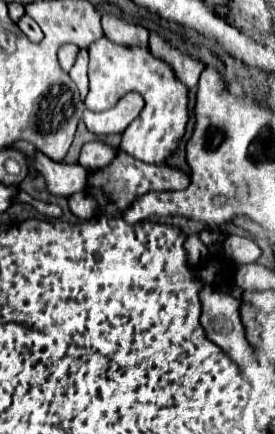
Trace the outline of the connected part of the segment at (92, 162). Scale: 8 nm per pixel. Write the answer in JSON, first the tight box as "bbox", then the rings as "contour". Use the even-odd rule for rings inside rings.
{"bbox":[79,142,115,170],"contour":[[[87,142],[81,148],[79,164],[87,170],[97,170],[101,166],[107,166],[115,158],[115,148],[105,142]]]}

